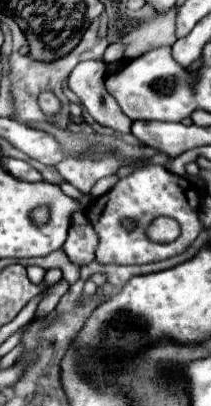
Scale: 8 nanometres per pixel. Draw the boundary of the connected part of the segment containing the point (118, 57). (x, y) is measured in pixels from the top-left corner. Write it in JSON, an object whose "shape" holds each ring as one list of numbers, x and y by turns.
{"shape":[[111,44,106,48,103,60,107,64,121,61,124,59,124,51,125,47,123,44]]}

